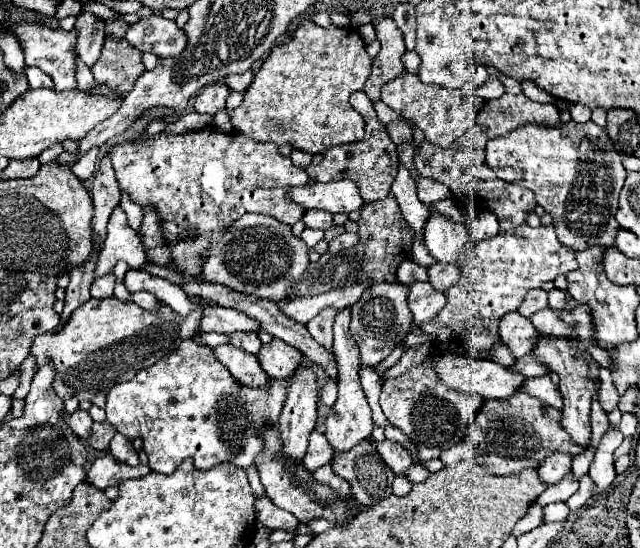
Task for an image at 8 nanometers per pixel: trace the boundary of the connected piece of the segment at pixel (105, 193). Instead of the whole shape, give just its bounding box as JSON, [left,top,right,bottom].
[91,155,121,245]

